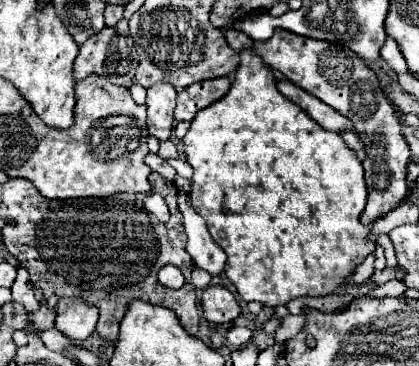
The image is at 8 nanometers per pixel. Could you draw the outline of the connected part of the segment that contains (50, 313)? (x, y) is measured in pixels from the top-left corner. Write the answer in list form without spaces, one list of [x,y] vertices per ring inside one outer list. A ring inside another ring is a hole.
[[[42,301],[40,309],[36,313],[30,313],[28,319],[36,329],[50,329],[50,327],[54,327],[54,309],[48,309]]]

